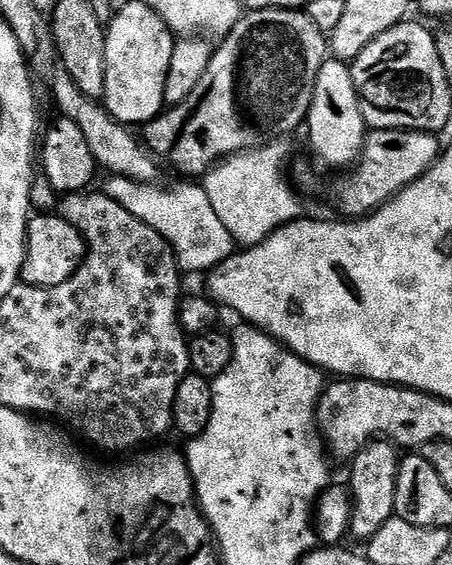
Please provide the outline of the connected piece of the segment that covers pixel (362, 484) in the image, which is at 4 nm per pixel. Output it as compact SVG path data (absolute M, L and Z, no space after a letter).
M376 439L367 444L349 461L350 482L349 495L352 497L351 526L352 538L367 542L386 524L395 513L394 490L397 486L397 470L400 456L391 441Z

